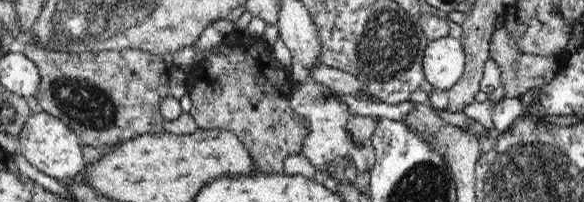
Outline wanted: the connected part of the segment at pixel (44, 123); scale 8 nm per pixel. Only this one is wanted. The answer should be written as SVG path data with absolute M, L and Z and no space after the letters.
M38 110L31 113L17 138L22 156L45 175L63 182L66 178L73 177L84 170L85 163L81 150L84 145L81 143L81 137L63 121L46 111Z

